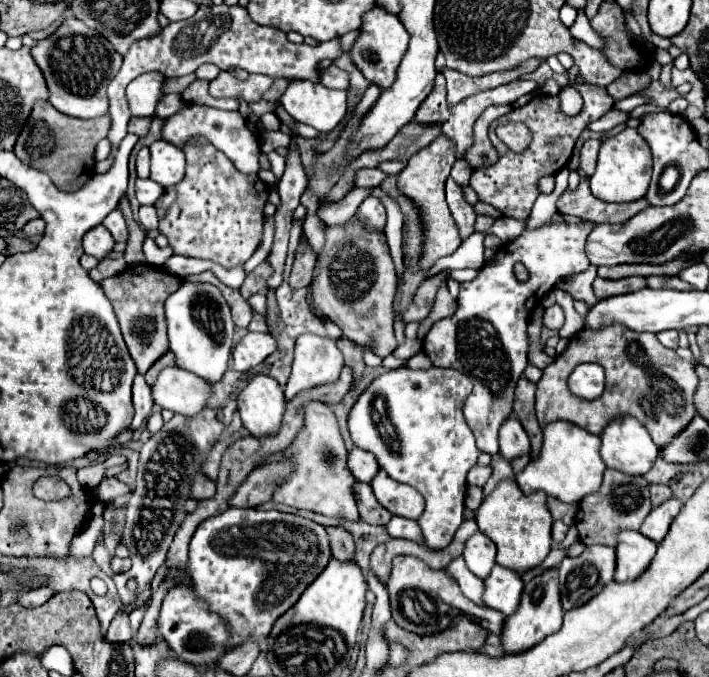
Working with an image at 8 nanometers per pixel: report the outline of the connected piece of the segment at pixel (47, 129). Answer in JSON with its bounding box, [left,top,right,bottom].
[14,100,108,192]

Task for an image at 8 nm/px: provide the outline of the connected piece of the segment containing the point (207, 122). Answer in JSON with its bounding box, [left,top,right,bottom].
[162,104,260,174]

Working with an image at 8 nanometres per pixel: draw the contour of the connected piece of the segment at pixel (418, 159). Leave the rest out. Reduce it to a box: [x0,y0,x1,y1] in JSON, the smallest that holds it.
[398,136,462,268]

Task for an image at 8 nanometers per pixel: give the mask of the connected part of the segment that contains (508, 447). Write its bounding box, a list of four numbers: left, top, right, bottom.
[500,416,530,462]

